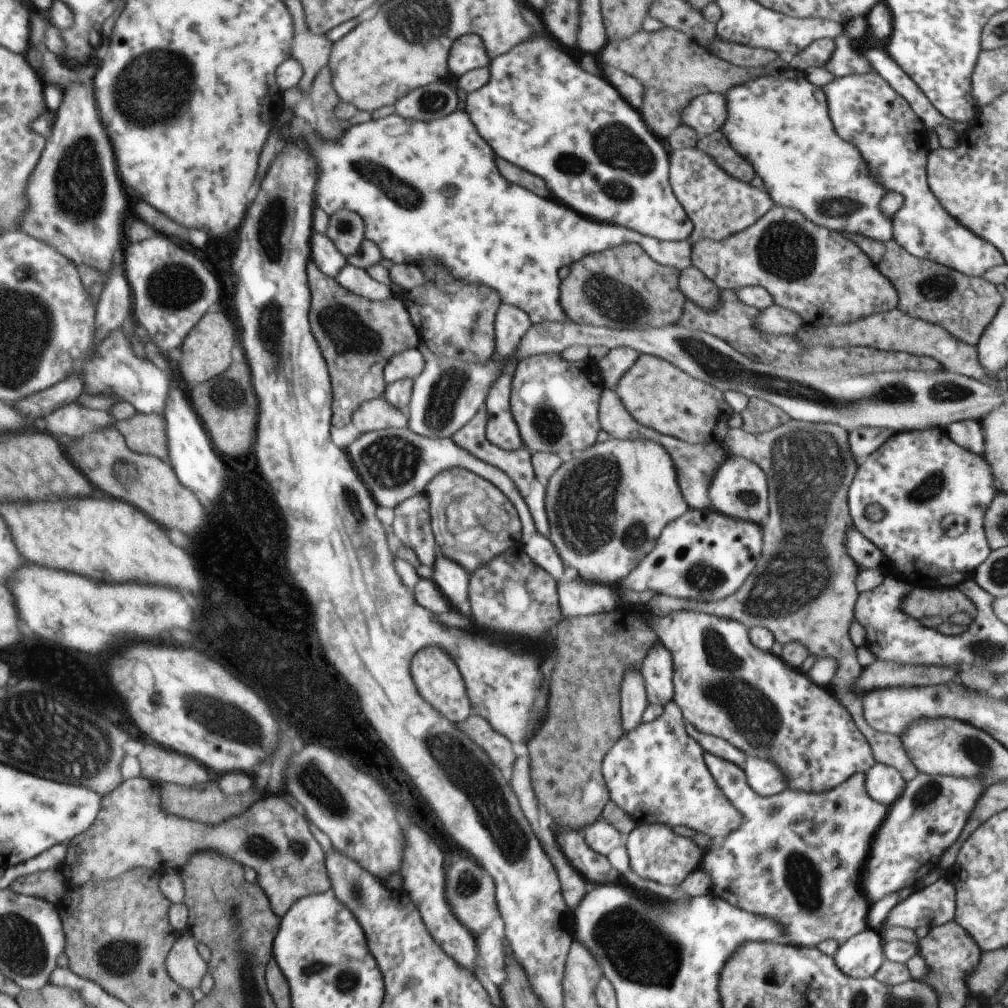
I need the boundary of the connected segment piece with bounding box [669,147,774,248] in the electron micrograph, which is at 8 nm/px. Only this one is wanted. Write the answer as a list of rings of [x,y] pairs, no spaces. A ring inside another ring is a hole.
[[[685,147],[669,154],[669,186],[692,228],[687,244],[693,248],[699,240],[721,242],[755,224],[774,206],[765,189],[757,190],[745,181],[724,173],[711,157],[696,147]]]

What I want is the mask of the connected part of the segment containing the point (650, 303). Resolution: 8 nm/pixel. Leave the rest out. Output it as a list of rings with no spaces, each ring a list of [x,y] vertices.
[[[621,244],[607,248],[603,252],[585,256],[569,266],[569,274],[563,280],[561,292],[562,308],[572,323],[579,325],[609,328],[609,330],[641,330],[641,328],[659,329],[677,324],[683,314],[685,294],[678,288],[679,271],[669,266],[657,264],[637,244]]]

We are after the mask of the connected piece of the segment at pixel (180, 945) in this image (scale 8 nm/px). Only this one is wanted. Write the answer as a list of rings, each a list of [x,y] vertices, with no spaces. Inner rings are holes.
[[[188,929],[180,933],[178,943],[171,950],[167,970],[177,984],[191,991],[200,988],[203,978],[207,976],[209,966],[201,958],[196,939]]]

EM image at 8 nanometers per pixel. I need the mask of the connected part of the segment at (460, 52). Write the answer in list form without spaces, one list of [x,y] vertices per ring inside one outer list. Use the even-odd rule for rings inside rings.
[[[475,34],[459,36],[454,41],[453,47],[447,56],[448,75],[459,78],[463,73],[469,72],[479,66],[487,66],[487,50],[483,48],[482,38],[477,38]]]

